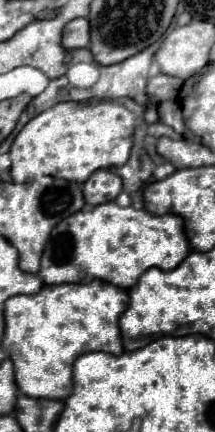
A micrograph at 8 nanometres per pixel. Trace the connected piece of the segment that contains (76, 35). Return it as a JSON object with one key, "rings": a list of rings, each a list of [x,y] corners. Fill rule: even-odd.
{"rings":[[[85,17],[73,19],[65,25],[63,29],[63,41],[61,45],[65,49],[81,49],[81,47],[89,47],[89,21]]]}

